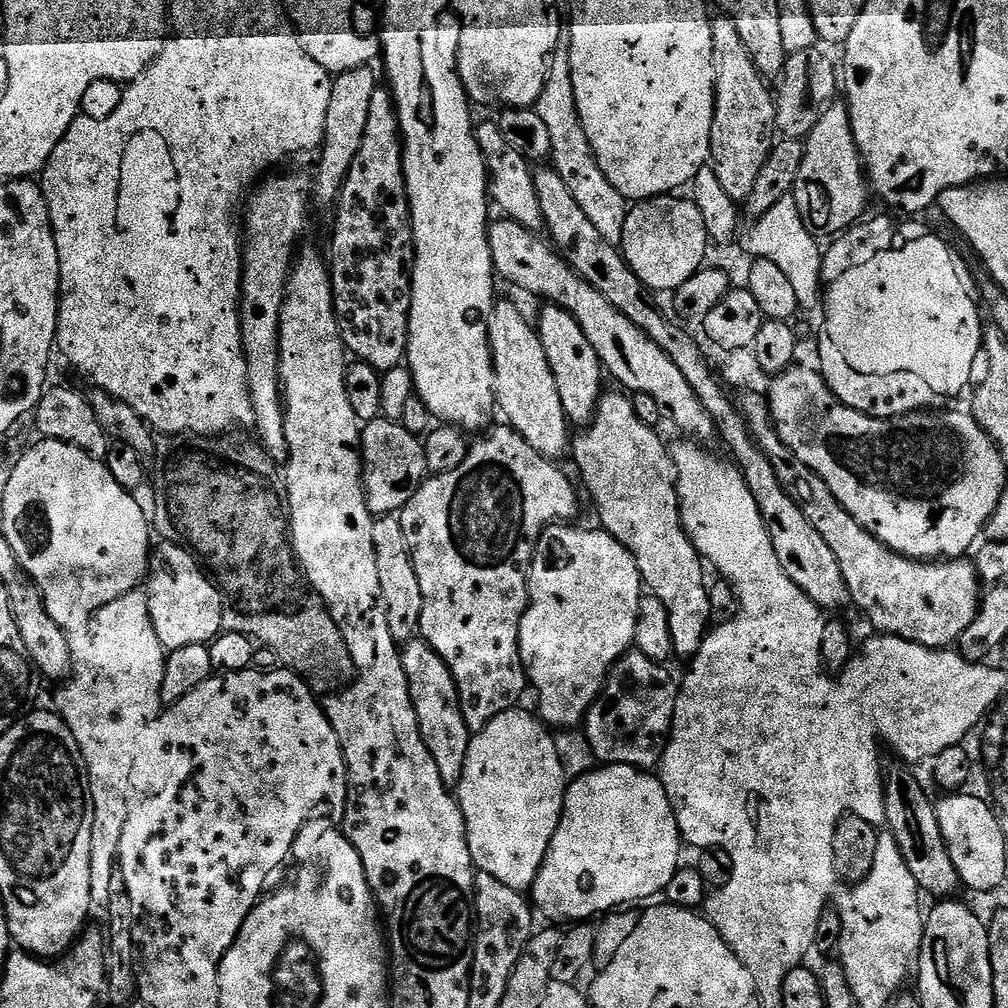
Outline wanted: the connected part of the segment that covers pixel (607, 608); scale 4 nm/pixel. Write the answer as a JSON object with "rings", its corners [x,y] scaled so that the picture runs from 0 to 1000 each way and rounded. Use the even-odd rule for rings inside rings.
{"rings":[[[553,518],[544,521],[536,530],[536,536],[532,539],[532,548],[528,552],[528,562],[524,568],[524,603],[516,615],[516,648],[520,658],[520,666],[523,667],[527,682],[532,682],[532,690],[536,693],[536,706],[534,710],[545,723],[548,724],[571,724],[578,719],[579,712],[583,708],[583,701],[599,684],[599,676],[603,673],[603,666],[614,657],[615,652],[624,646],[629,639],[629,621],[635,604],[637,590],[637,576],[635,566],[629,558],[629,554],[620,546],[604,528],[587,524],[563,524],[563,519]]]}

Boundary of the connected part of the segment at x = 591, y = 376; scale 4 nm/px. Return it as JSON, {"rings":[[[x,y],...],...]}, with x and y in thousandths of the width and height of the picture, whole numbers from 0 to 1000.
{"rings":[[[541,301],[539,305],[534,328],[542,347],[542,359],[546,359],[546,367],[550,371],[550,383],[554,383],[554,395],[558,395],[558,407],[563,413],[564,422],[582,423],[591,413],[601,370],[589,343],[585,343],[581,331],[577,331],[577,323],[573,323],[569,314],[553,302]]]}

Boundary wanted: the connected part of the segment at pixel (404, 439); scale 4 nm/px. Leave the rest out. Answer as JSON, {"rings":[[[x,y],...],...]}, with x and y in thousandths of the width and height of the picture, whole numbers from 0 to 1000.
{"rings":[[[392,417],[364,418],[357,430],[357,451],[361,453],[361,492],[370,513],[396,509],[423,475],[425,463],[418,434],[407,430]]]}

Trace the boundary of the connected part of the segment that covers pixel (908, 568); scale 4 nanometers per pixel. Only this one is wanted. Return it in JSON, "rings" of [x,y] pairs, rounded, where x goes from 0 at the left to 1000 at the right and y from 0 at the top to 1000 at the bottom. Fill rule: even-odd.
{"rings":[[[742,389],[732,397],[734,407],[737,409],[744,431],[750,436],[750,440],[764,454],[768,462],[768,470],[772,470],[772,478],[776,478],[776,486],[792,498],[796,510],[804,514],[804,522],[815,530],[819,542],[827,546],[827,554],[831,554],[831,562],[835,562],[835,573],[839,573],[841,589],[846,600],[850,599],[855,606],[861,610],[861,615],[866,619],[870,628],[879,631],[890,631],[899,633],[903,637],[911,637],[920,643],[939,644],[951,636],[952,630],[966,617],[968,607],[972,603],[974,594],[974,576],[972,568],[968,566],[967,559],[960,554],[949,554],[947,556],[930,556],[928,558],[918,558],[916,556],[904,556],[902,552],[892,552],[885,548],[867,530],[863,530],[823,490],[823,482],[804,466],[793,456],[782,443],[780,438],[770,430],[770,421],[766,418],[766,408],[762,406],[761,396],[750,389]]]}

